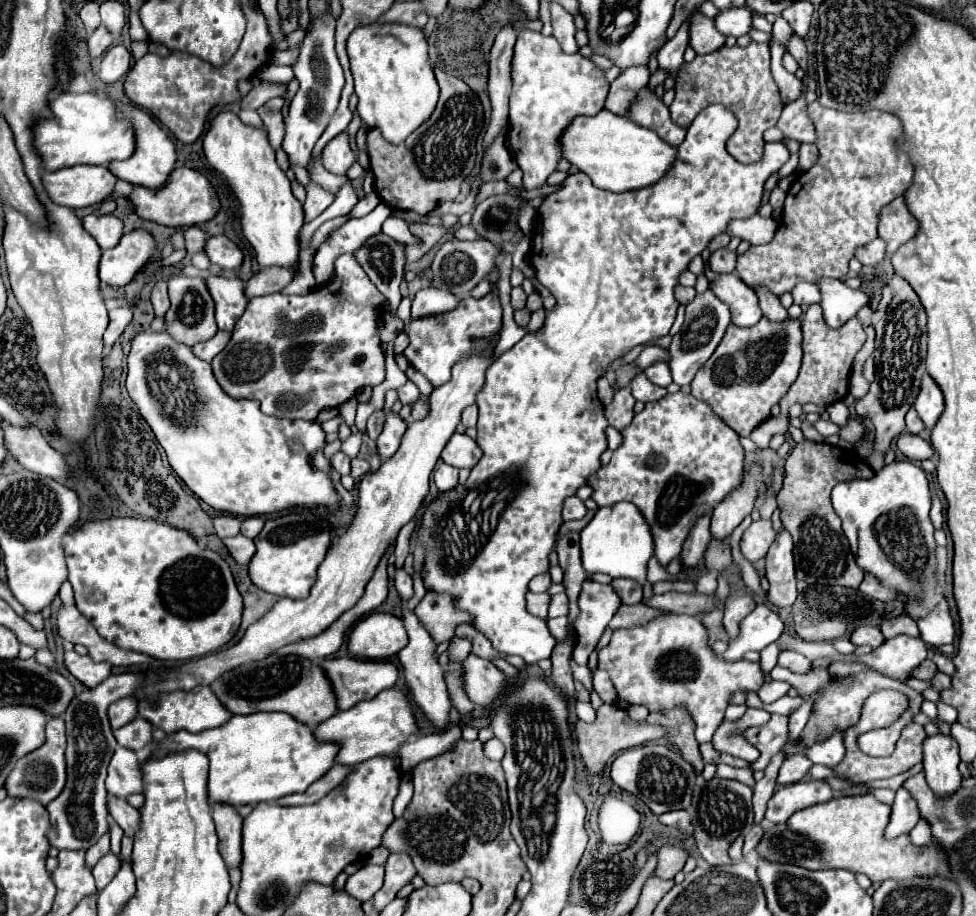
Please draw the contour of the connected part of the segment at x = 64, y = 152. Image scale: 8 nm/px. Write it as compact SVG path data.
M93 91L83 95L63 93L51 101L53 119L41 119L35 127L35 147L43 159L43 169L55 171L73 165L109 165L111 161L123 161L135 153L135 131L127 119L117 117L117 105L105 97L99 97Z

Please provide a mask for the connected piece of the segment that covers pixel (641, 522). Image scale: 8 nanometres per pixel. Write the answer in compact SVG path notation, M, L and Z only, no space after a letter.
M627 501L599 507L593 521L581 531L581 557L583 567L589 575L593 573L607 573L613 579L627 577L635 579L643 585L645 593L649 593L651 583L647 581L647 561L651 559L655 549L651 529L647 527L641 511Z

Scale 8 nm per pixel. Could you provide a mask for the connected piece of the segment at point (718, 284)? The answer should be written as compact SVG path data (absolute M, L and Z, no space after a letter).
M735 273L719 275L711 283L711 291L725 305L729 305L731 319L733 319L735 325L739 325L739 327L753 327L763 317L755 291L751 287L747 287Z

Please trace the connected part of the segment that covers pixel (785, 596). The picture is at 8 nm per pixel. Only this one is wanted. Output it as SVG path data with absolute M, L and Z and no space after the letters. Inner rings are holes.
M781 531L765 555L765 577L771 583L767 599L775 607L791 607L797 599L793 541L787 531Z

